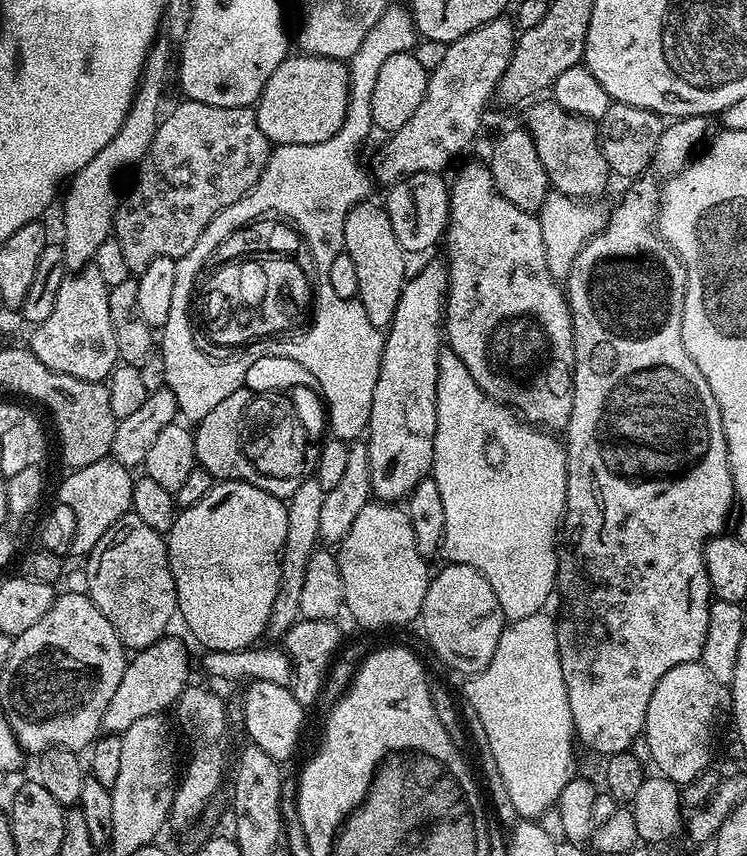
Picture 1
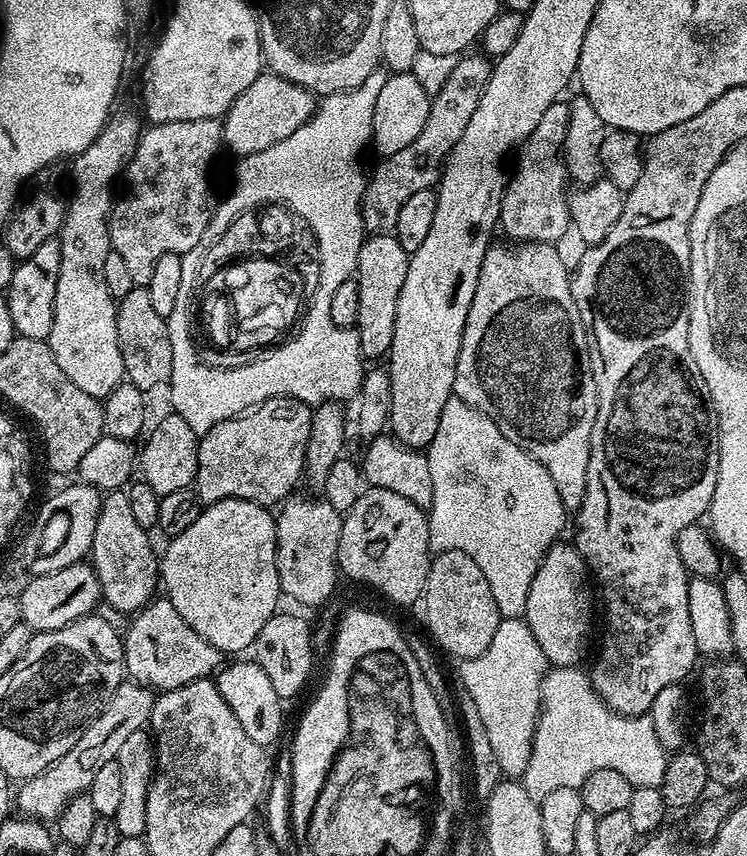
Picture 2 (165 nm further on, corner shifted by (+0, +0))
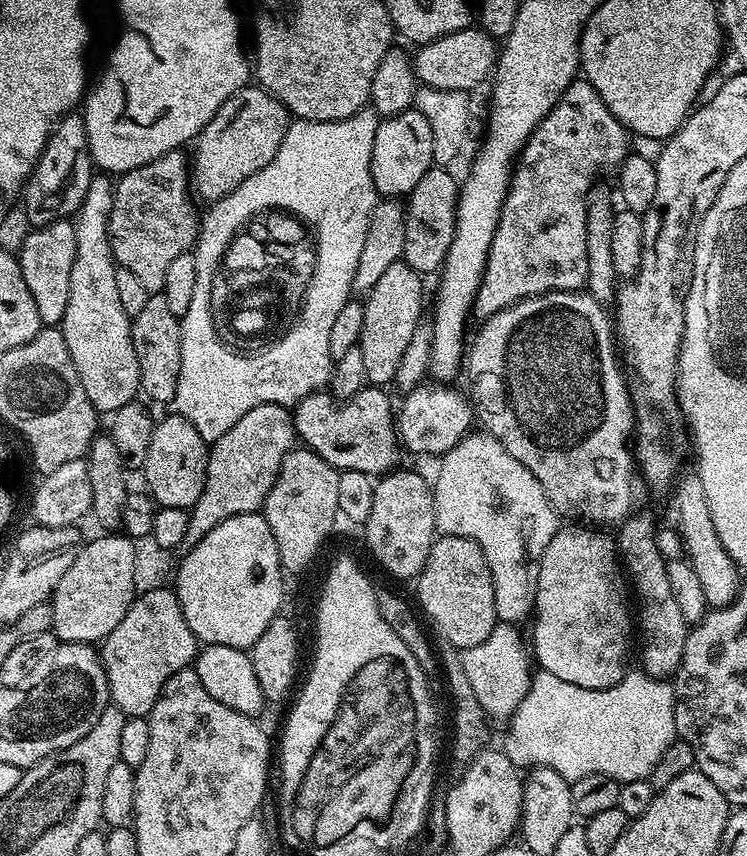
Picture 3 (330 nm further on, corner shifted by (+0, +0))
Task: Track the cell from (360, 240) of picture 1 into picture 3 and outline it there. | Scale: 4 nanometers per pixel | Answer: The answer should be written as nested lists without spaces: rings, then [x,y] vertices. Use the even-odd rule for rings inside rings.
[[[403,259],[394,262],[374,282],[374,286],[366,293],[363,301],[364,317],[362,318],[362,334],[359,346],[362,352],[365,378],[369,385],[388,386],[396,379],[396,370],[402,354],[406,354],[406,346],[410,346],[410,338],[414,338],[414,330],[421,327],[420,311],[425,311],[424,284],[421,273],[415,272]]]

